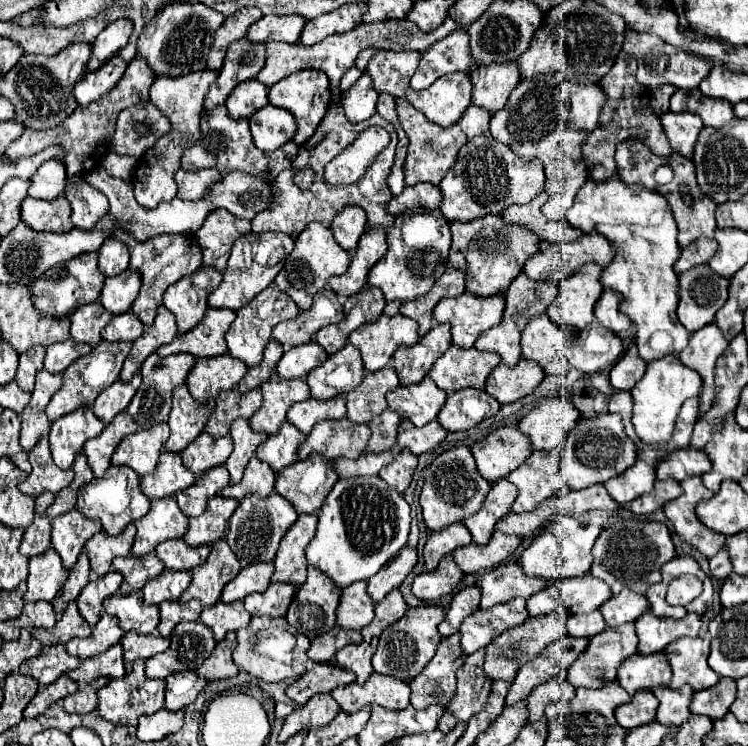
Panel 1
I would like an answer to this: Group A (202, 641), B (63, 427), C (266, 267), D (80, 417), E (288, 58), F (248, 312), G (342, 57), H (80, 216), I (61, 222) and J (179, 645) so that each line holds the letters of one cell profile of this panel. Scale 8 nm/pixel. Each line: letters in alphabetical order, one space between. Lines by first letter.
A J
B D
C
E G
F
H
I

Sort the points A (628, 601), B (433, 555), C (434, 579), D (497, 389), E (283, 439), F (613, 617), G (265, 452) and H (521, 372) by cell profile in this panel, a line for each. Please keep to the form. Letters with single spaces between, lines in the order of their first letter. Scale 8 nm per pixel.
A F
B
C
D H
E G

